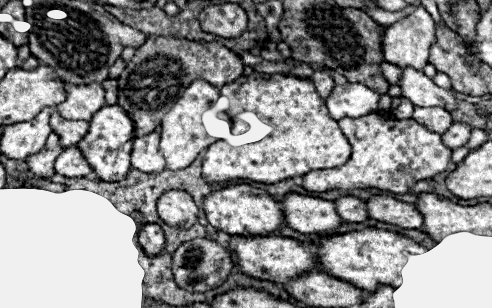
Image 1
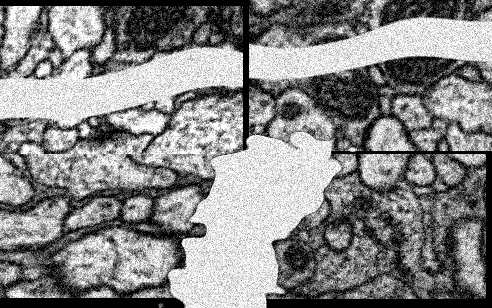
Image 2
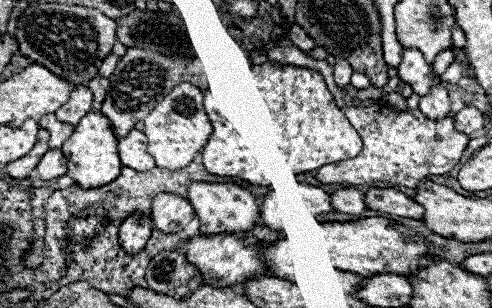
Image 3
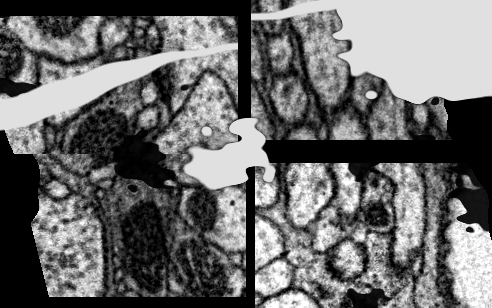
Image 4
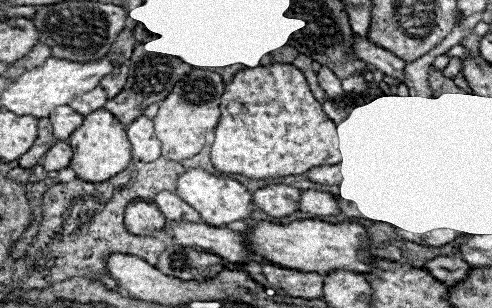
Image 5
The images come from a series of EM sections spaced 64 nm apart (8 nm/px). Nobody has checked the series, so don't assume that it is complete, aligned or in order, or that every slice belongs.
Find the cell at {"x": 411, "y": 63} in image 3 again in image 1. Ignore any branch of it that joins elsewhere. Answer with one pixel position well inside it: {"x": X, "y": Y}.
{"x": 413, "y": 85}

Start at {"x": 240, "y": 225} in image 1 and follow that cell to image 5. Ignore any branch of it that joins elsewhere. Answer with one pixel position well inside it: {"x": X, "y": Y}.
{"x": 218, "y": 201}

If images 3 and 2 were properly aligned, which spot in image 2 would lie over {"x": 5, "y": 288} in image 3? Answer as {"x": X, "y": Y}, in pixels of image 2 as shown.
{"x": 472, "y": 289}

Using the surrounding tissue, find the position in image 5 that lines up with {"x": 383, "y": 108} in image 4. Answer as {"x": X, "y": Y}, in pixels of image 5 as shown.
{"x": 256, "y": 292}

